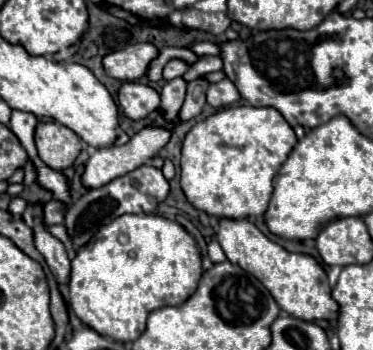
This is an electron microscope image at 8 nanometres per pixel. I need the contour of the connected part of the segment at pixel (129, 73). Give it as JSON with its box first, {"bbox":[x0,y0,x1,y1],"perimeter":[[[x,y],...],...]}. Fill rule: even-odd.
{"bbox":[103,43,159,81],"perimeter":[[[135,43],[121,51],[113,51],[103,59],[105,73],[119,81],[135,81],[147,75],[151,61],[159,55],[153,43]]]}

